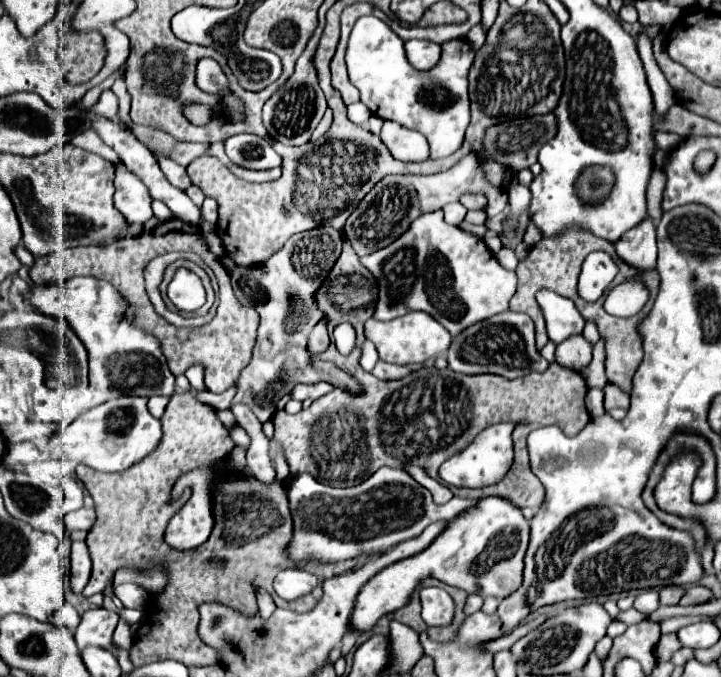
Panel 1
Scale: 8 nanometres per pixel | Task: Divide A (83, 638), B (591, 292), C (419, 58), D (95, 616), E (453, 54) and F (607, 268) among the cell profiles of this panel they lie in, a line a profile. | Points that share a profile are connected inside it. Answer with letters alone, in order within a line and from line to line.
A D
B F
C
E

